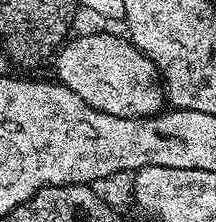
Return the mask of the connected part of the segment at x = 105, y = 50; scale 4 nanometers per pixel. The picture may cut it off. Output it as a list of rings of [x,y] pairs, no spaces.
[[[89,32],[86,36],[75,36],[66,39],[56,53],[56,79],[79,94],[83,102],[87,102],[97,112],[106,112],[112,116],[156,116],[166,107],[167,97],[157,67],[151,62],[151,58],[141,53],[124,35],[121,37],[112,36],[109,32]]]

